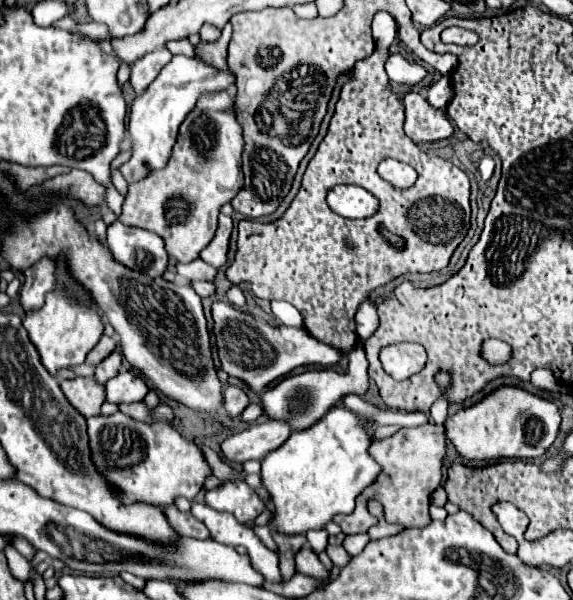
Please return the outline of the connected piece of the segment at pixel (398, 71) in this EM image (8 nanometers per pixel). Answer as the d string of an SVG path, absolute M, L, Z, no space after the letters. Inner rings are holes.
M391 54L385 64L385 70L393 84L403 84L403 86L415 86L427 76L427 70L423 66L405 60L401 54Z

